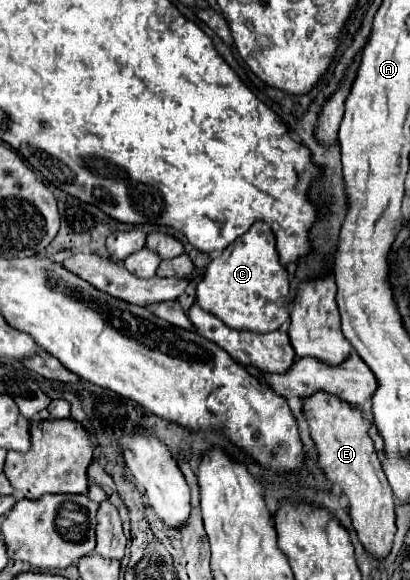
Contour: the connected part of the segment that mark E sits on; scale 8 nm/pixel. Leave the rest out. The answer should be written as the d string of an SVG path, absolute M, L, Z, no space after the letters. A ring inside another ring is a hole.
M316 393L304 401L304 413L310 423L310 437L320 455L320 467L332 483L338 483L340 491L348 497L348 509L352 525L360 543L374 557L384 559L392 549L394 539L394 493L380 467L374 441L368 437L368 421L358 409L326 393Z

